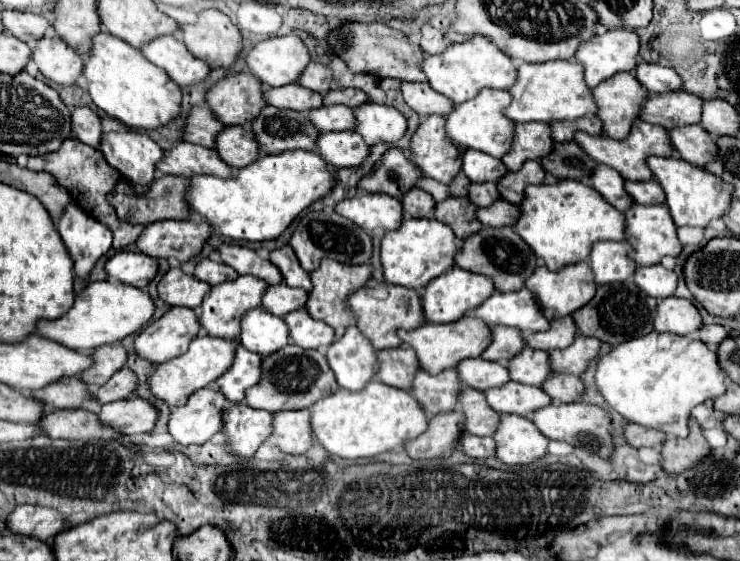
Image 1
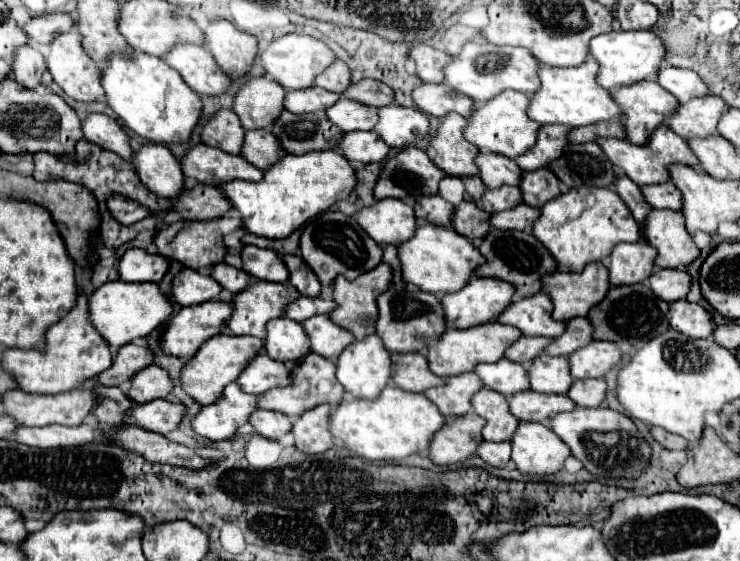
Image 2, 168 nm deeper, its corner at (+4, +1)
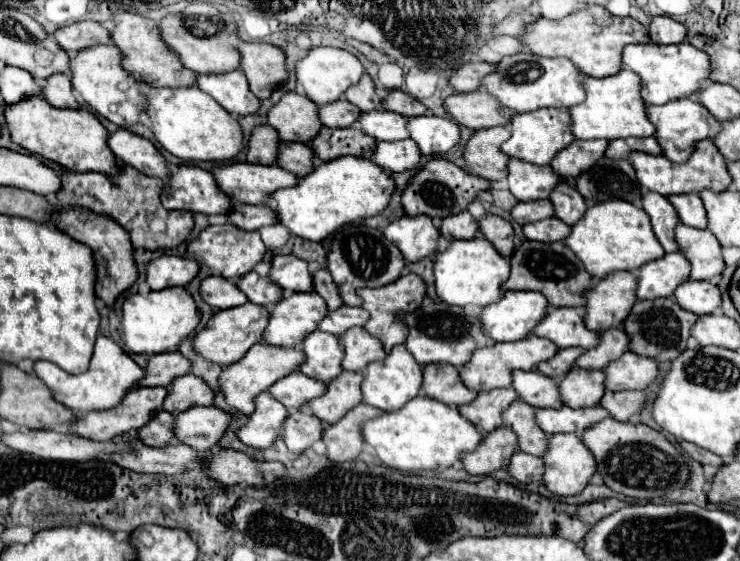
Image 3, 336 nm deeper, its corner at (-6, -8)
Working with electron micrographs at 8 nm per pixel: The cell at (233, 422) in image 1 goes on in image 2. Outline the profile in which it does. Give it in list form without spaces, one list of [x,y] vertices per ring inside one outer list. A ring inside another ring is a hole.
[[[256,410],[250,422],[258,430],[258,434],[272,440],[282,438],[284,434],[292,430],[292,418],[282,412],[272,412],[272,410]]]

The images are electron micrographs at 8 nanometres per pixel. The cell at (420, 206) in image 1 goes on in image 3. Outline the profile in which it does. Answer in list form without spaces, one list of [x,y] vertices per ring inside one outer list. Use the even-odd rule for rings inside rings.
[[[468,211],[444,217],[440,225],[440,235],[446,239],[474,239],[478,233],[478,223]]]

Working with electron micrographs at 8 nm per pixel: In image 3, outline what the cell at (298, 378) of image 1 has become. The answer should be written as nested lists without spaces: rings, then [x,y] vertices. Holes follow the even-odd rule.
[[[342,371],[336,379],[332,379],[326,387],[326,393],[308,401],[306,409],[316,415],[322,423],[336,423],[340,421],[352,407],[362,401],[360,393],[360,373]]]

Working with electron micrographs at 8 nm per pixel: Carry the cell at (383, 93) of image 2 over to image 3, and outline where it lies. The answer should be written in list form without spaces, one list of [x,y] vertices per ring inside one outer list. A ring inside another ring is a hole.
[[[388,91],[388,95],[382,99],[382,109],[400,113],[404,117],[418,117],[426,113],[426,107],[404,91]]]

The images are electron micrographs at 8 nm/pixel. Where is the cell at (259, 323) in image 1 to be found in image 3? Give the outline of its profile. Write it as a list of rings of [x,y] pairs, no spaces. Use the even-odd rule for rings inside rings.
[[[312,331],[302,341],[304,361],[300,365],[300,371],[312,379],[320,379],[324,383],[332,381],[342,371],[342,347],[338,337],[324,333],[324,331]]]

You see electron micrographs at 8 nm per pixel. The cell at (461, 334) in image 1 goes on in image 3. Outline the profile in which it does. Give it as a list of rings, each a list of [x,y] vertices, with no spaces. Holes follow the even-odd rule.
[[[536,335],[524,337],[520,341],[512,341],[512,343],[496,343],[492,347],[480,347],[472,353],[472,359],[464,367],[460,367],[460,379],[472,391],[490,391],[496,387],[508,387],[510,373],[514,369],[532,371],[532,369],[536,369],[536,365],[540,361],[550,359],[556,353],[556,349],[558,347],[554,343],[550,343],[548,339],[540,339]]]

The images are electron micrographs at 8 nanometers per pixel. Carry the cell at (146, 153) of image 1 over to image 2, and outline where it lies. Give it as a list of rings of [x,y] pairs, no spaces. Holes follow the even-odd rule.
[[[148,144],[134,150],[132,164],[136,174],[148,190],[162,198],[176,198],[182,194],[186,180],[182,174],[180,160],[164,144]]]

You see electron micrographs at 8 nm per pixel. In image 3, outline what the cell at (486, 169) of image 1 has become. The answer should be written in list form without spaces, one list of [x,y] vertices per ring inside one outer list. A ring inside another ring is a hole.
[[[520,159],[508,161],[508,185],[518,201],[548,199],[550,191],[560,181],[564,179],[552,173],[548,165],[534,165]]]

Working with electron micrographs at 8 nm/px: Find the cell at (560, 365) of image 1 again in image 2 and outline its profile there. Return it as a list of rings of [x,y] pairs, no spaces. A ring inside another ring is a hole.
[[[590,342],[582,350],[570,354],[570,372],[576,380],[604,378],[622,360],[622,350],[614,342]]]

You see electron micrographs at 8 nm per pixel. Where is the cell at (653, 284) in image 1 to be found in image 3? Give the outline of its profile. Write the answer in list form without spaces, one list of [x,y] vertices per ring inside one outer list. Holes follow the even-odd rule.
[[[686,281],[676,287],[672,299],[694,315],[706,315],[720,307],[720,291],[710,281]]]

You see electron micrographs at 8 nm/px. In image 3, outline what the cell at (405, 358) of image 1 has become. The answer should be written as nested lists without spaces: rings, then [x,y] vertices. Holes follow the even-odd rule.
[[[432,363],[422,369],[422,387],[420,393],[428,395],[436,401],[442,401],[446,405],[464,405],[474,401],[476,391],[470,391],[462,385],[458,369],[454,365],[446,363]]]

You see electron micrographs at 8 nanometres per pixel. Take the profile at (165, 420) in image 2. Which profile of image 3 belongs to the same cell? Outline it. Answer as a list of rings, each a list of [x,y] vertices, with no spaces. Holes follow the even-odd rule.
[[[190,407],[174,419],[174,435],[180,443],[206,453],[216,447],[218,439],[230,425],[230,415],[216,407]]]

